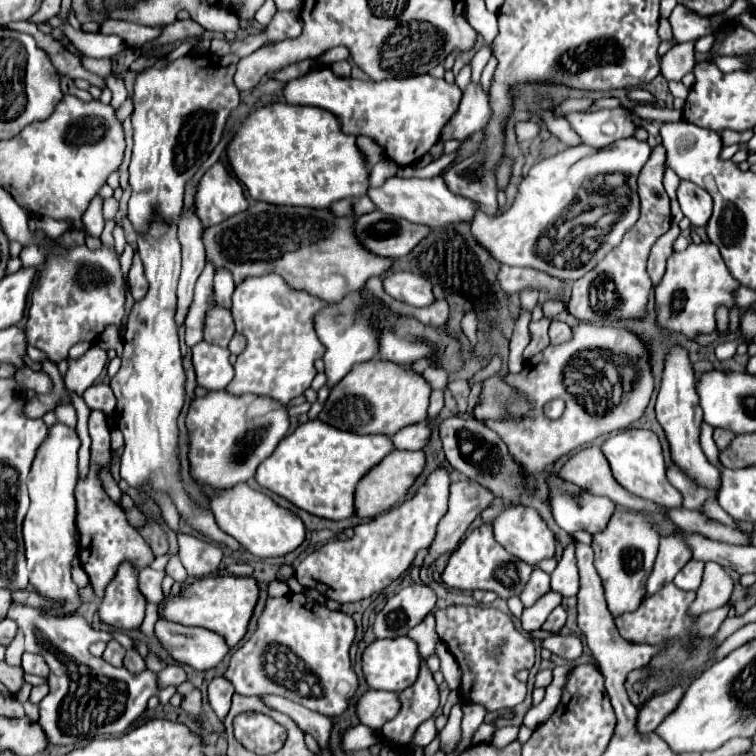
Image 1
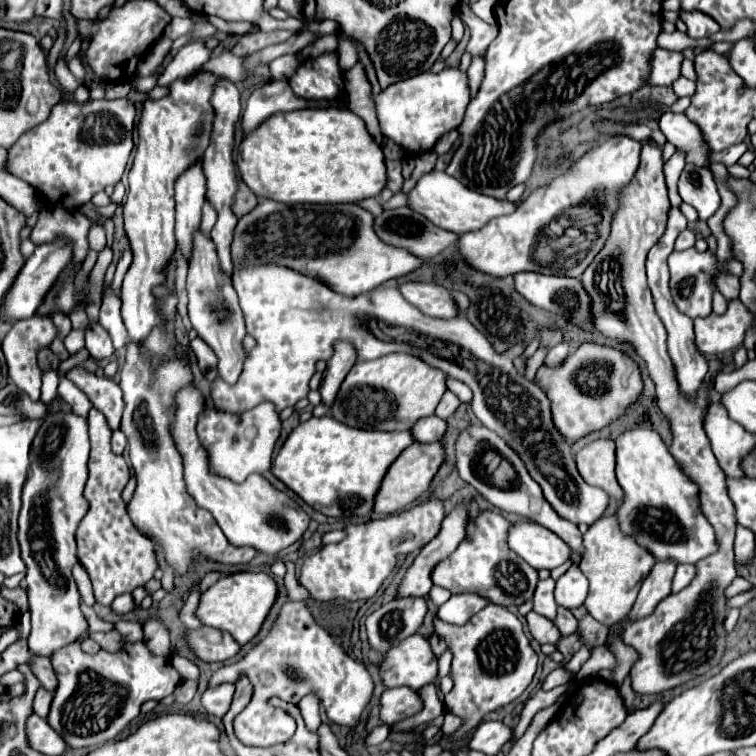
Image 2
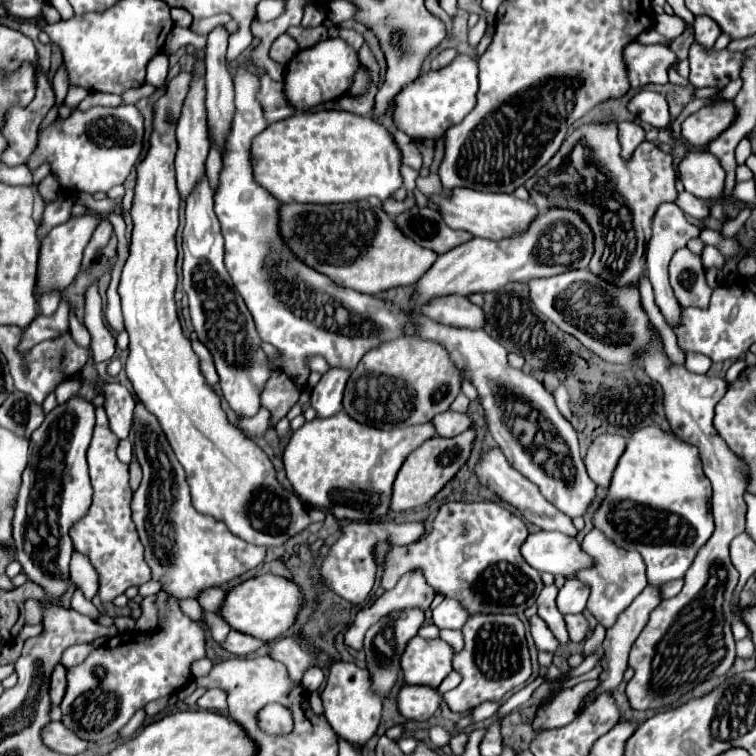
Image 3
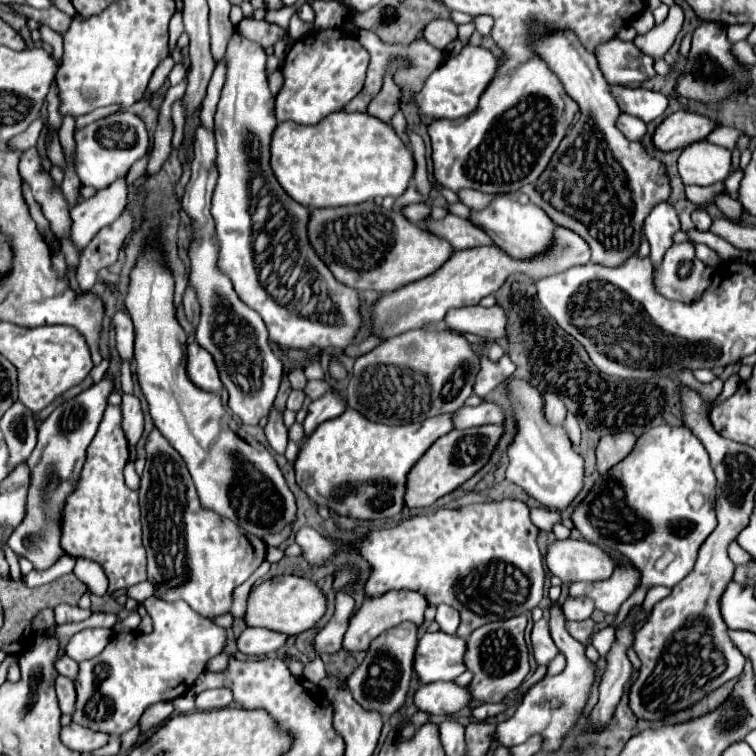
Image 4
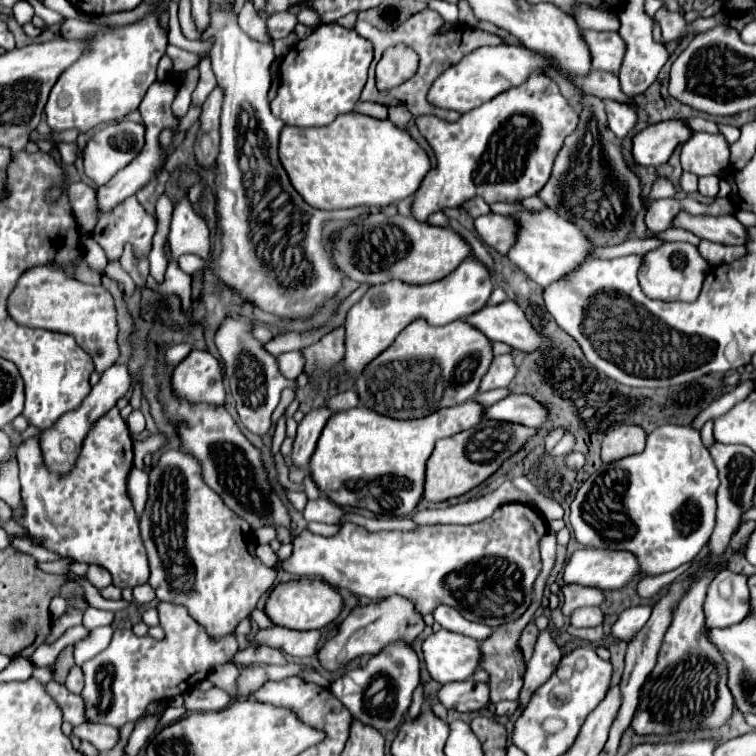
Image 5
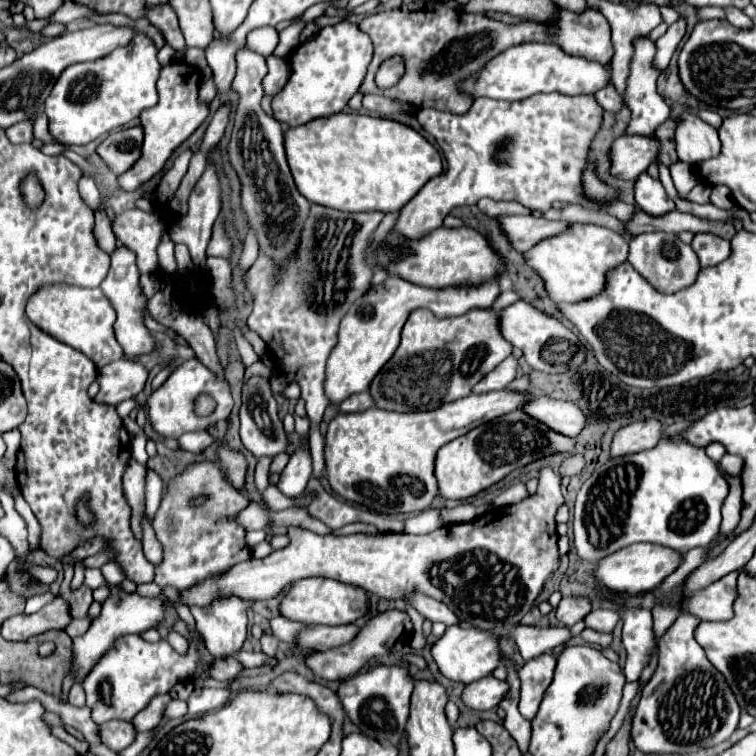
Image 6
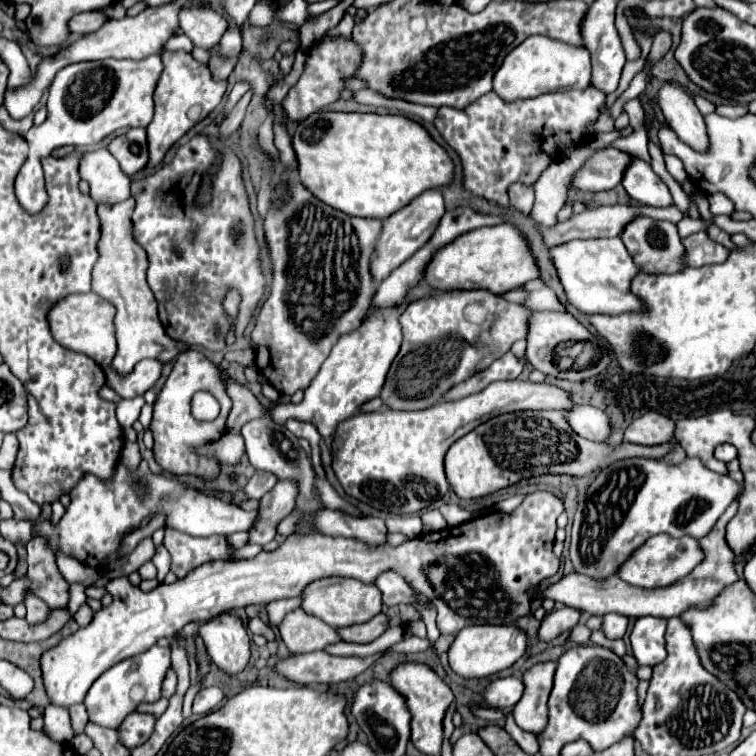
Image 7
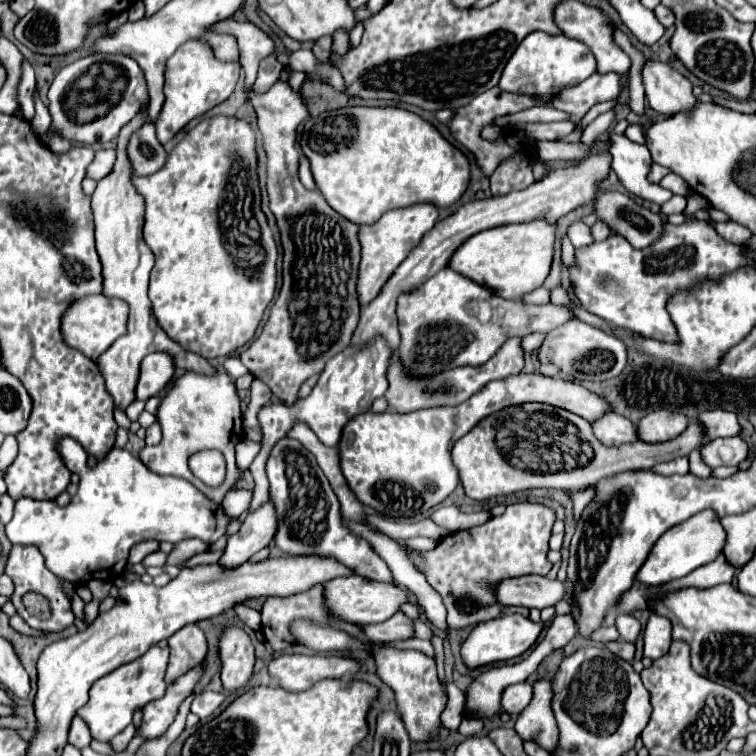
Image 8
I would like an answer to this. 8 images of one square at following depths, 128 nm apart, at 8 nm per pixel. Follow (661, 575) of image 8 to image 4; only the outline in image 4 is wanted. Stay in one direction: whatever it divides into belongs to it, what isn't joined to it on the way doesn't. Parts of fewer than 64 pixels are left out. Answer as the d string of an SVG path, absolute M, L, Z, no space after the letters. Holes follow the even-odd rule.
M556 540L546 550L548 572L558 576L562 582L596 582L606 580L614 572L612 558L598 546L586 540Z

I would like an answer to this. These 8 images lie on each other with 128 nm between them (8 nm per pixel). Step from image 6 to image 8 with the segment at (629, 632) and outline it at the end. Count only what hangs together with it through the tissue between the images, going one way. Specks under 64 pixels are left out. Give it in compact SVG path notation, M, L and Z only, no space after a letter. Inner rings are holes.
M650 614L648 624L644 626L644 656L650 660L658 660L664 656L672 644L672 624L668 618L660 614Z

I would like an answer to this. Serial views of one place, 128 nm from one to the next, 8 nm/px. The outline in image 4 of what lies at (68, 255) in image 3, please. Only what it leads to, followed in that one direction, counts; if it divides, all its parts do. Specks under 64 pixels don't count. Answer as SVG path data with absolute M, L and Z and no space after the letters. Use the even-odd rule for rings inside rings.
M122 178L110 184L108 188L98 190L96 196L72 208L70 212L72 226L68 238L80 252L88 246L88 242L96 236L96 232L112 224L124 212L126 192L128 192L126 178Z

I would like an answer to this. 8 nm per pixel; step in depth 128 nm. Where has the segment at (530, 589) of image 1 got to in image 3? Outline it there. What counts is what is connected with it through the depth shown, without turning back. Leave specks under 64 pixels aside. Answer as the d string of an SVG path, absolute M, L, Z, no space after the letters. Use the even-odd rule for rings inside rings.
M554 584L542 588L542 592L538 596L538 602L536 602L538 604L538 616L548 624L548 628L554 632L554 636L558 638L558 642L566 644L570 640L568 640L564 616L556 608L556 594L558 594L558 588Z

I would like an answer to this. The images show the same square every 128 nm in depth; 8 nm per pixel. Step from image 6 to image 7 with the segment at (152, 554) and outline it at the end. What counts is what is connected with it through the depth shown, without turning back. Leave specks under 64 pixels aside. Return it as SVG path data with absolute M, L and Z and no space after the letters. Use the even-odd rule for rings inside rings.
M156 546L156 554L152 556L152 562L157 568L157 580L161 584L168 572L170 572L170 554L164 546Z

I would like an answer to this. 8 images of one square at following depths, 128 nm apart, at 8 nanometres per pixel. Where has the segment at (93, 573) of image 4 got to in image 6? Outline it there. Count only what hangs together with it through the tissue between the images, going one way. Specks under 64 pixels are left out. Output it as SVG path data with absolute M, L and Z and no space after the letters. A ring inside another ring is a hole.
M112 562L104 564L104 566L100 568L100 572L102 572L102 576L104 576L104 580L106 580L108 584L120 584L120 582L124 580L124 572L120 570L118 564L112 564Z

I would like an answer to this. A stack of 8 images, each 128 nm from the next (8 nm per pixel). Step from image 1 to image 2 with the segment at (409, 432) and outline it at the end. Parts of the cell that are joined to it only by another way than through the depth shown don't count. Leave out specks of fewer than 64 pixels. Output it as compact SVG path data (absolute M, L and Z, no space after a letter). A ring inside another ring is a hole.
M426 416L426 418L418 420L410 432L416 442L428 444L428 442L438 442L442 438L444 430L446 430L446 420L442 420L438 416Z

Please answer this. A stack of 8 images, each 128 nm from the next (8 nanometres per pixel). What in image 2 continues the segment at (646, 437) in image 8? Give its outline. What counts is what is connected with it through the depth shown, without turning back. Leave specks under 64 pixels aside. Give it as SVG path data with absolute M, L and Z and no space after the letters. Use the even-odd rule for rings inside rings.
M608 438L594 440L576 454L576 468L590 486L602 488L610 498L620 502L622 488L614 476L614 460L614 442Z

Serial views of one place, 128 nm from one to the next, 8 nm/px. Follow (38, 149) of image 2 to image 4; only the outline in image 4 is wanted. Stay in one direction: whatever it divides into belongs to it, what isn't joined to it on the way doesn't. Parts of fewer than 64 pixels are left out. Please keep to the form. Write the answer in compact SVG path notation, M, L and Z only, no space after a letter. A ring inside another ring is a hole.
M114 112L106 118L100 118L84 128L74 130L76 152L74 152L74 168L82 182L82 186L94 186L102 190L126 176L130 166L140 160L148 152L148 132L140 116L134 112Z

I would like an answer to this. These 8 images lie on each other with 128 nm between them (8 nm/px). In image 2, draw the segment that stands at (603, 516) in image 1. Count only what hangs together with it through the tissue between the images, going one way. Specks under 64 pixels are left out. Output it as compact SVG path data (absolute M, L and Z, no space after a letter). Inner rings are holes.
M278 266L234 268L232 284L238 292L246 332L256 340L256 346L248 352L244 370L234 386L220 380L212 382L210 398L214 406L234 414L266 400L274 402L278 412L294 406L308 396L308 382L316 372L316 362L332 356L334 340L354 342L358 358L362 360L376 360L392 352L412 354L472 388L472 410L476 418L522 454L530 476L540 484L544 498L558 516L572 524L584 522L592 526L606 512L608 494L586 484L578 474L570 444L562 440L550 420L550 402L542 388L520 376L508 352L494 352L486 338L464 316L450 320L430 318L408 304L396 288L386 286L354 298L338 296L330 292L326 284L318 284L318 280L310 276L300 276L298 272Z

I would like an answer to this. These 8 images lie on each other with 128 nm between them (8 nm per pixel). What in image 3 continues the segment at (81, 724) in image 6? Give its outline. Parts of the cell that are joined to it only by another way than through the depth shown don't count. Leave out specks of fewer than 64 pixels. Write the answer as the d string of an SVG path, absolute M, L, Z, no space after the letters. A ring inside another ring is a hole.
M56 664L52 678L50 678L50 702L54 706L60 704L64 690L66 690L66 668L62 664Z

